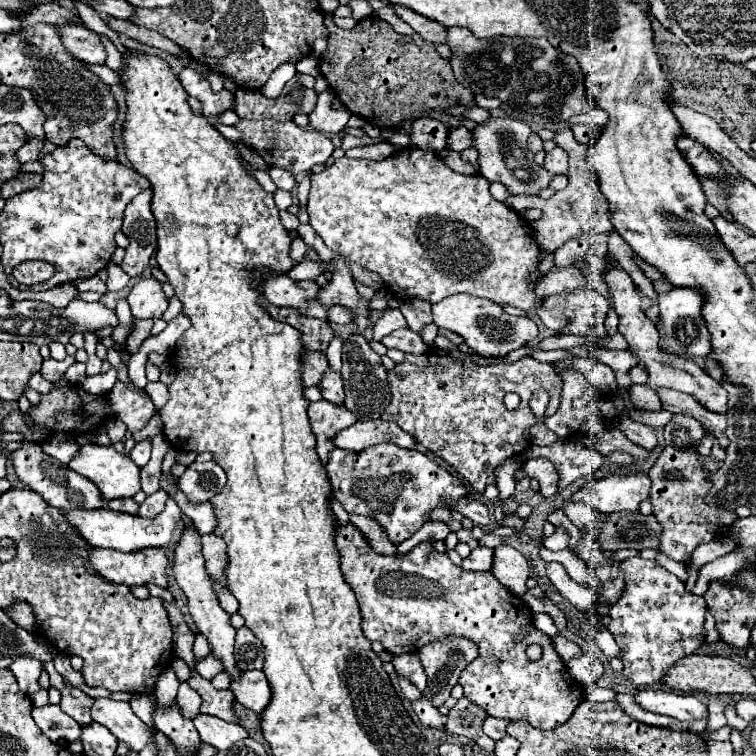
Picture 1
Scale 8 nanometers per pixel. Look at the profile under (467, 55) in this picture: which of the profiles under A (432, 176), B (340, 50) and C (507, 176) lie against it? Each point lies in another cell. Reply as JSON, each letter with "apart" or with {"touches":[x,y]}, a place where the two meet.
{"A":"apart","B":{"touches":[459,82]},"C":{"touches":[520,120]}}

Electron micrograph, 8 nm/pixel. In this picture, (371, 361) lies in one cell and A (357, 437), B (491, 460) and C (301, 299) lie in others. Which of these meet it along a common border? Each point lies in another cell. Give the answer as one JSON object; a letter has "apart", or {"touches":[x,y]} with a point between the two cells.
{"A":{"touches":[370,419]},"B":{"touches":[391,394]},"C":"apart"}

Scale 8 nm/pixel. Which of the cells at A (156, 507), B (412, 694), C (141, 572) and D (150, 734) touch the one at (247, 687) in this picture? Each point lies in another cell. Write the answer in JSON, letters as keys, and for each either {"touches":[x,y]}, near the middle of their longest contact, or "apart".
{"A":"apart","B":"apart","C":"apart","D":"apart"}

